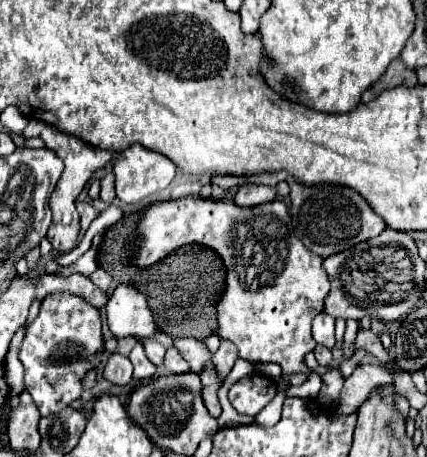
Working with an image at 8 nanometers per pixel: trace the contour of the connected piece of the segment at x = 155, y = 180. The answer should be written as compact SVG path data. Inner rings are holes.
M132 144L118 154L118 160L114 162L114 176L116 176L116 196L118 196L118 200L134 204L134 202L140 202L142 198L146 198L150 194L164 190L174 180L176 166L166 156L162 156L154 150L148 150L140 144Z

